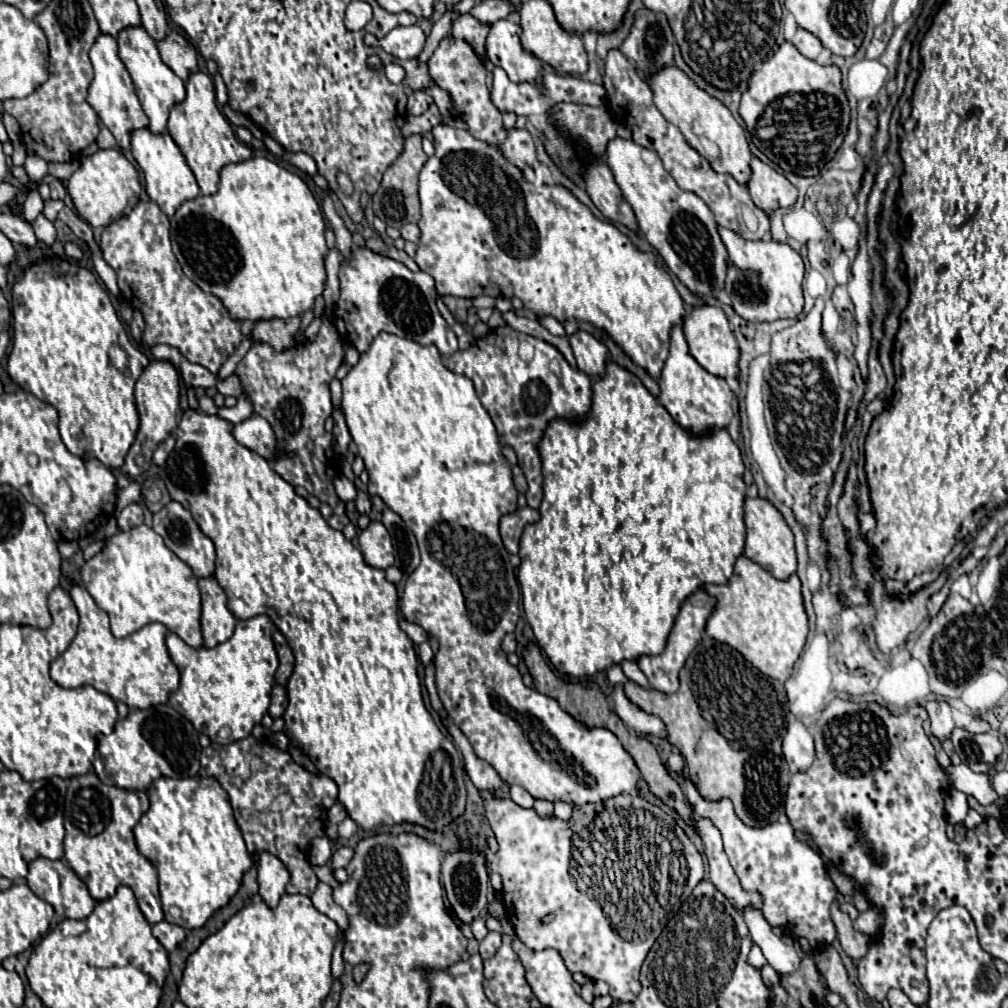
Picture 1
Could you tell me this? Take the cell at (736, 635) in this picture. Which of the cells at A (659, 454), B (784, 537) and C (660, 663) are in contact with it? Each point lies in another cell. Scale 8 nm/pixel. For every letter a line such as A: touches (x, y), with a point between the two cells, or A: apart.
A: touches (729, 578)
B: touches (766, 570)
C: touches (714, 607)

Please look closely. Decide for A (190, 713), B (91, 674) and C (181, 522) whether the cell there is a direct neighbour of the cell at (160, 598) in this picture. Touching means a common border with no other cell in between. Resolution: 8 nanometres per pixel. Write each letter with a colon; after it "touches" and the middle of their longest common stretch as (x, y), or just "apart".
A: touches (184, 641)
B: touches (109, 618)
C: touches (173, 552)

